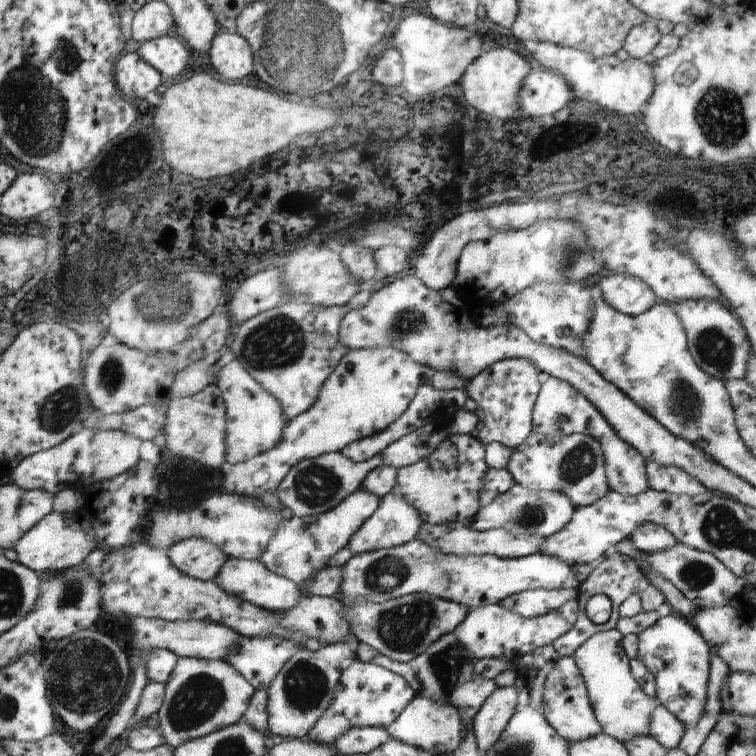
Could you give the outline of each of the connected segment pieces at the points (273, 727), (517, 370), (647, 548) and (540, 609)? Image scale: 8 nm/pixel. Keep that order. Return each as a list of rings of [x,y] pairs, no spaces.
[[[348,643],[322,646],[317,651],[300,649],[281,668],[280,674],[267,689],[269,731],[276,737],[306,738],[318,717],[333,702],[334,687],[355,658],[356,651]]]
[[[502,359],[468,381],[464,388],[467,398],[476,402],[484,421],[482,430],[474,432],[479,441],[485,445],[496,441],[514,450],[530,436],[533,430],[532,408],[536,408],[534,400],[537,400],[540,388],[536,367],[534,362],[526,359]]]
[[[642,523],[626,539],[630,539],[630,542],[633,542],[640,553],[666,550],[677,543],[668,530],[654,523]]]
[[[526,589],[500,602],[504,608],[526,618],[548,615],[577,598],[577,589]]]

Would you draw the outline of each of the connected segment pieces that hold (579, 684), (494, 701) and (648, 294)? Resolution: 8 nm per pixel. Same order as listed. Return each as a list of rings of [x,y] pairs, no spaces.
[[[559,657],[545,680],[545,716],[556,732],[567,741],[583,741],[602,734],[601,723],[595,717],[581,669],[572,658]]]
[[[515,685],[498,687],[485,700],[481,710],[472,720],[472,731],[478,740],[480,752],[484,754],[497,742],[517,708],[517,688]]]
[[[610,272],[600,280],[597,292],[615,309],[631,317],[644,314],[658,302],[646,281],[626,273]]]

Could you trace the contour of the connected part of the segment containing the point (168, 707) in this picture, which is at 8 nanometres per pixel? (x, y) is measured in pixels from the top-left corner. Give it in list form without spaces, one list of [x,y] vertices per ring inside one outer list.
[[[179,657],[166,686],[165,703],[158,714],[158,719],[166,742],[175,749],[180,747],[182,743],[202,738],[211,732],[220,731],[231,724],[240,722],[244,718],[250,702],[252,702],[252,696],[256,694],[253,685],[226,660],[197,659],[194,657]]]

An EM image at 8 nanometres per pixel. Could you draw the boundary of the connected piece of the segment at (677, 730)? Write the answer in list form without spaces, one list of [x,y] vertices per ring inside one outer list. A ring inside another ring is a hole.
[[[657,703],[652,714],[652,732],[654,737],[667,750],[678,747],[686,726],[681,723],[664,705]]]

